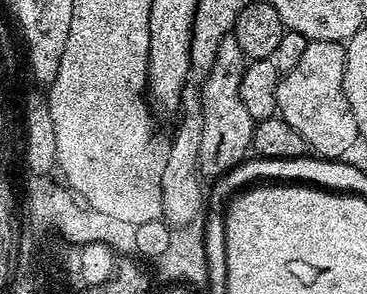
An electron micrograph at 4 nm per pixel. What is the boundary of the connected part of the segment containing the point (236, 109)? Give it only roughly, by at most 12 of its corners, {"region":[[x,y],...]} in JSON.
{"region":[[225,37],[202,79],[199,173],[248,157],[255,121],[241,104],[248,61]]}

